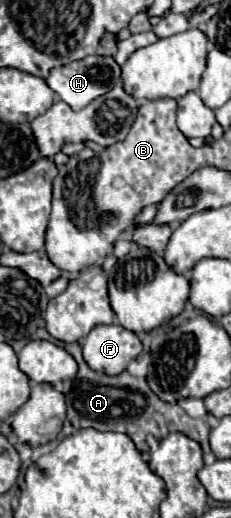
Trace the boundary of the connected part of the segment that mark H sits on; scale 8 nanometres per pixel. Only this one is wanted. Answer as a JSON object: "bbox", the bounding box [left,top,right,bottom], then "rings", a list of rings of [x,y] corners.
{"bbox":[45,55,121,111],"rings":[[[89,55],[89,57],[83,57],[81,61],[71,61],[67,65],[53,67],[45,81],[71,109],[79,111],[85,105],[89,105],[93,99],[105,95],[109,89],[113,89],[121,81],[121,67],[115,63],[113,57]]]}

